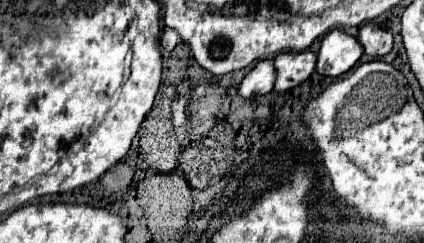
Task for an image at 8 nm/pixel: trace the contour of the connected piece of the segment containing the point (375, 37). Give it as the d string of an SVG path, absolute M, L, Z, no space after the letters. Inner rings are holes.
M370 21L360 29L358 41L362 43L364 53L368 53L370 57L382 57L382 55L390 53L394 37L392 37L392 31L388 25Z

